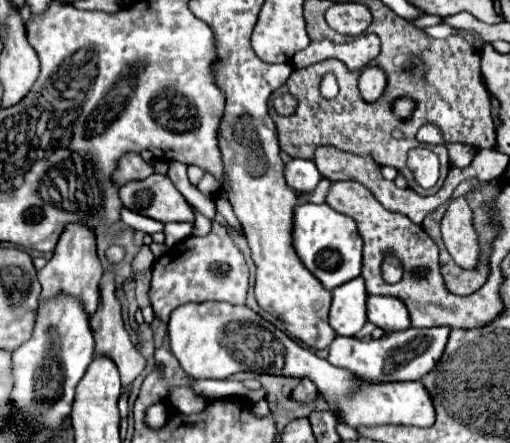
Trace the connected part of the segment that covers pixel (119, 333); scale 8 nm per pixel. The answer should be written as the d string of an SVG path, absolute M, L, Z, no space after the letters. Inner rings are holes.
M104 272L102 282L100 282L100 304L96 308L96 312L92 314L90 322L94 322L94 336L96 336L96 354L106 354L110 356L118 370L120 370L120 378L122 378L122 386L130 384L144 368L146 368L146 358L138 352L138 348L130 342L130 334L124 326L122 320L122 304L116 298L116 284L114 284L114 272Z

